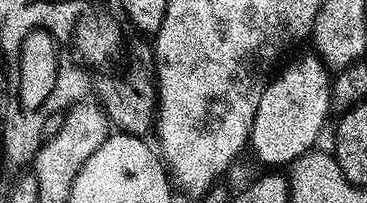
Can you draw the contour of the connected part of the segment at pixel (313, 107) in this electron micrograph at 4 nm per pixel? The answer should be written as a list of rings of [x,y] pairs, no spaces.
[[[316,55],[301,57],[293,61],[285,70],[282,68],[270,80],[269,85],[263,91],[263,99],[259,99],[259,111],[255,111],[255,123],[251,134],[251,153],[258,157],[265,167],[288,167],[295,159],[310,152],[325,125],[325,120],[331,117],[329,108],[329,86],[331,84],[330,70],[326,69],[321,58]]]

